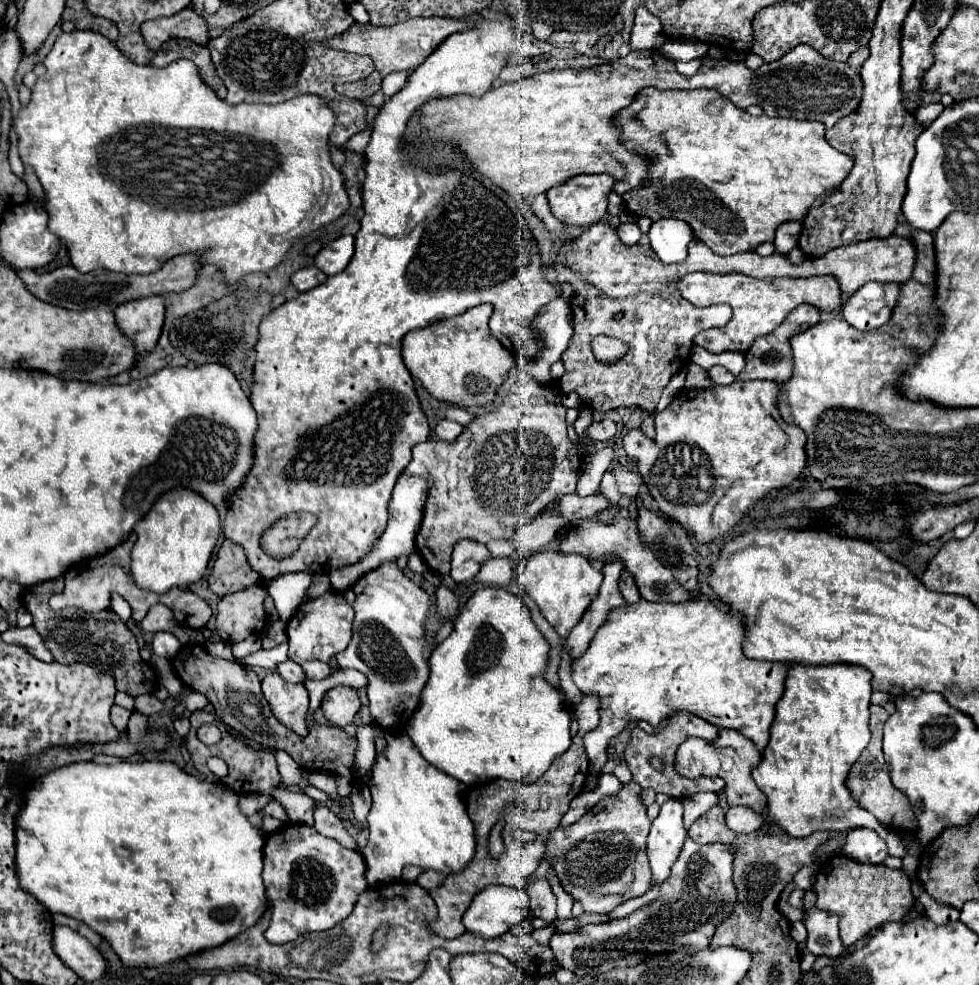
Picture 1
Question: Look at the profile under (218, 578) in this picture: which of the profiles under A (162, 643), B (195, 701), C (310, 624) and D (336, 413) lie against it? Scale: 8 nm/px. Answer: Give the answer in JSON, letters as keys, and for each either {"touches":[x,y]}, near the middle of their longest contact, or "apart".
{"A":"apart","B":"apart","C":"apart","D":{"touches":[246,556]}}

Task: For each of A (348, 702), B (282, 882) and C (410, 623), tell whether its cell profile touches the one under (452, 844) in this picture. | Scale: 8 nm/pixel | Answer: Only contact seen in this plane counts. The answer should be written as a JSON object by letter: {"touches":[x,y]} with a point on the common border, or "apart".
{"A":"apart","B":{"touches":[366,867]},"C":{"touches":[394,730]}}

